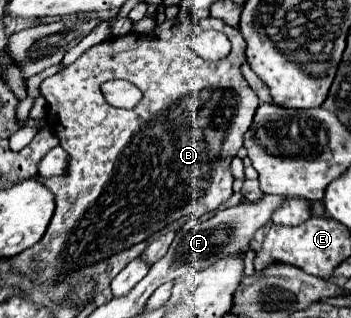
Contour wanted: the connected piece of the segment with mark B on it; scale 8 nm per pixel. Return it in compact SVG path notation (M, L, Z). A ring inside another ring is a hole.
M207 17L203 19L203 25L197 21L189 21L187 25L187 21L183 21L171 39L159 39L145 33L127 33L123 37L107 39L93 45L75 63L41 83L41 95L49 103L49 125L59 135L59 143L67 151L69 163L63 175L43 179L45 187L55 195L57 207L45 233L45 237L51 237L49 245L31 257L31 271L37 275L35 281L53 287L59 281L65 281L69 273L109 259L111 255L149 239L153 233L181 217L199 217L213 211L231 197L233 175L229 163L241 149L243 133L249 129L259 107L257 95L247 87L247 81L241 75L243 61L245 41L241 33L223 19ZM201 27L223 31L229 37L233 47L225 59L211 63L193 53L189 39L199 33ZM109 79L131 81L141 89L143 99L129 111L109 105L99 89L101 83Z

